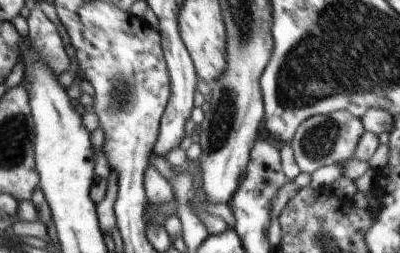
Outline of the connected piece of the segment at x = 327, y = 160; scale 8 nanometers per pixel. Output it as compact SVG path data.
M340 109L330 114L314 115L302 122L298 127L295 139L291 146L295 157L303 172L316 172L324 166L334 166L344 162L346 158L353 158L353 154L360 138L364 132L360 116L355 116L351 111Z

